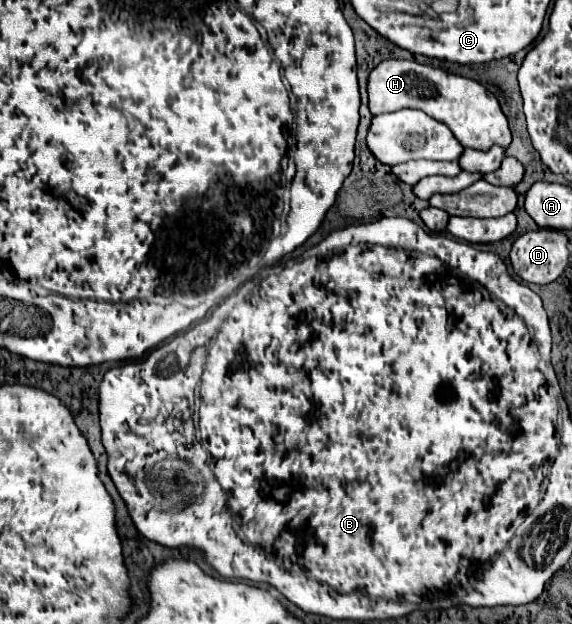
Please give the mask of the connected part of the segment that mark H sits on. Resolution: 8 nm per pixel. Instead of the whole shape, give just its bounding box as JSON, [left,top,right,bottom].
[368,59,512,149]

